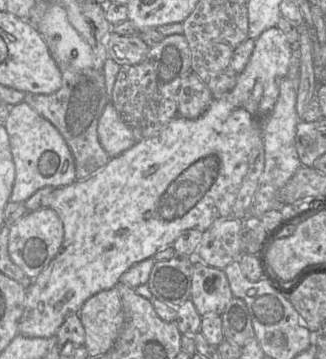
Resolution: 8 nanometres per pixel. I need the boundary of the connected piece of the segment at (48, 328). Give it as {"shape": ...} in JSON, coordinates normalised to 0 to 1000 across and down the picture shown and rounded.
{"shape":[[[834,75],[810,86],[785,111],[782,134],[752,192],[730,206],[721,242],[690,267],[653,276],[635,309],[604,331],[571,331],[537,323],[512,343],[475,379],[420,393],[402,412],[377,426],[337,437],[337,446],[307,474],[264,499],[230,501],[224,510],[169,524],[153,543],[153,571],[193,621],[196,663],[184,699],[153,735],[101,777],[80,802],[77,858],[55,905],[55,930],[83,939],[166,942],[169,933],[215,875],[242,875],[255,847],[267,833],[301,813],[331,808],[359,794],[368,772],[399,744],[451,719],[469,716],[485,699],[531,685],[540,663],[574,638],[610,638],[626,646],[663,613],[712,599],[727,540],[742,504],[761,476],[767,382],[779,373],[801,373],[801,343],[825,320],[844,295],[856,267],[859,234],[880,214],[887,178],[896,159],[896,136],[877,97],[850,75]]]}

